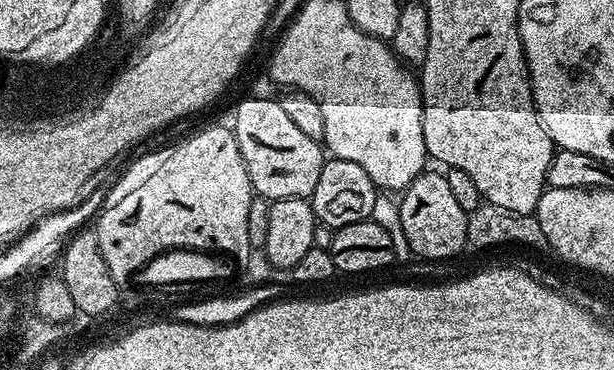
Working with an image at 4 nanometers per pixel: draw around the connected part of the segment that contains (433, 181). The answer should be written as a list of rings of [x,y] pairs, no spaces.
[[[426,171],[420,173],[400,194],[401,222],[403,223],[403,235],[407,235],[410,254],[415,258],[426,257],[429,261],[445,261],[453,257],[461,248],[467,245],[467,214],[459,202],[455,200],[455,194],[451,192],[451,186],[447,183],[444,172],[432,173]]]

